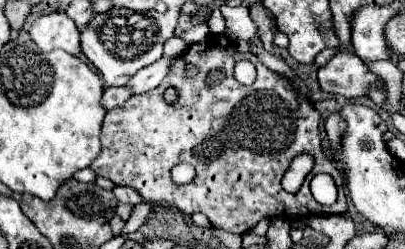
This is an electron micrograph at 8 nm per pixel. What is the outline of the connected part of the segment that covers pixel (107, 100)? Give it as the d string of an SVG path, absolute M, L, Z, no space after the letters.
M107 87L105 93L103 93L101 105L103 105L105 111L111 111L111 109L123 105L129 99L129 95L131 95L129 89L123 89L123 87Z

